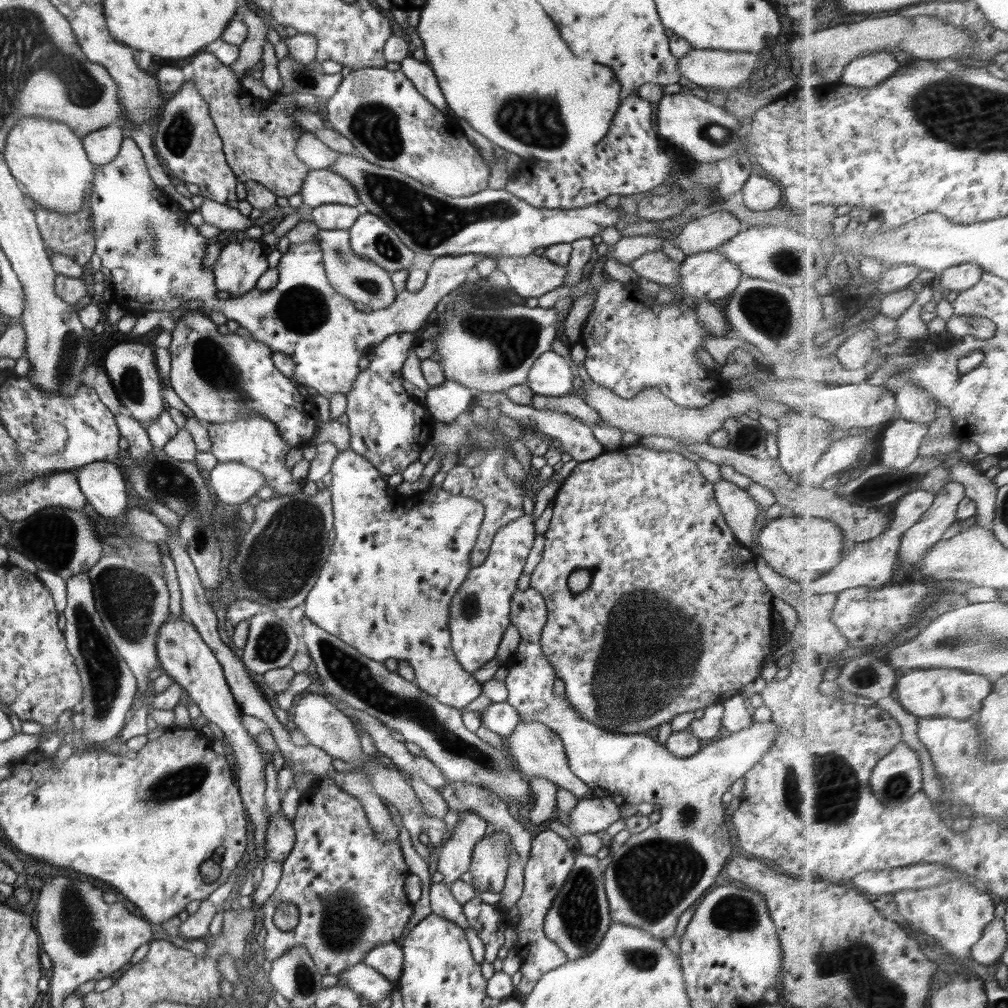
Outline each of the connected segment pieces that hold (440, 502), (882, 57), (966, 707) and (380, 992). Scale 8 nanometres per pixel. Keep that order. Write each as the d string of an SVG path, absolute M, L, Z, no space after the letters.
M345 449L339 451L334 462L330 467L332 474L332 484L330 489L331 502L333 505L333 527L336 538L331 547L329 557L324 562L322 570L320 570L318 578L304 600L304 617L310 619L315 625L318 625L322 630L327 633L333 634L353 646L358 652L372 660L384 663L388 658L396 658L396 660L405 660L409 662L415 672L414 683L419 686L421 691L431 694L437 701L442 704L452 706L457 709L468 706L472 700L478 698L481 694L481 684L468 672L465 671L458 659L455 657L454 651L451 647L450 629L448 624L448 605L452 598L456 596L461 584L466 580L469 570L472 568L470 561L470 553L474 549L476 537L480 531L480 525L484 520L484 506L478 504L472 498L464 496L454 496L445 492L442 487L429 488L419 494L412 495L411 497L399 497L398 502L394 497L390 496L388 492L388 485L386 479L380 475L380 472L368 462L367 458L356 454L352 449Z
M878 52L862 56L846 68L841 83L855 86L872 87L881 85L901 70L898 56L894 53Z
M913 670L897 684L899 702L918 716L948 716L955 719L976 717L995 689L995 683L985 674L968 670Z
M363 963L344 969L339 978L345 987L355 994L362 995L372 1004L387 996L391 997L394 991L398 990L397 985L392 985L388 979Z

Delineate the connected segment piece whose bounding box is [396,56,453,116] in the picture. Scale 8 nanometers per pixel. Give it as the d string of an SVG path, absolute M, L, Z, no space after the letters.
M412 56L405 57L396 66L406 78L412 81L416 90L428 99L442 114L453 114L448 108L445 96L440 88L438 79L434 75L432 68L423 62L415 60Z

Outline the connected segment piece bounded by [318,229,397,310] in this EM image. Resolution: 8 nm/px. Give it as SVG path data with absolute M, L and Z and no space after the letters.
M319 229L318 243L323 252L326 277L338 294L343 294L352 302L362 302L370 310L382 310L394 302L397 292L391 280L391 273L375 262L358 256L352 250L349 229Z

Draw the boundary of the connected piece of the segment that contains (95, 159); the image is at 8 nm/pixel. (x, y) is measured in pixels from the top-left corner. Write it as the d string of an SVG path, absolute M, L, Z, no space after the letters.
M117 123L94 130L91 134L86 135L82 139L82 145L90 162L93 165L102 166L116 158L123 138L122 129Z

